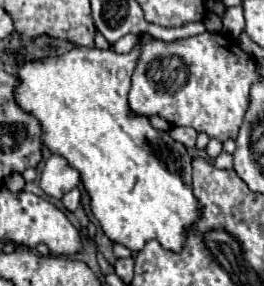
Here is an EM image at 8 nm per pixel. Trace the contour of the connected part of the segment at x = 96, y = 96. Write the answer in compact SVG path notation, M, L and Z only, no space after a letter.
M136 44L128 54L118 54L112 50L100 50L100 48L74 48L62 56L50 56L46 60L40 62L20 62L20 70L18 70L18 78L20 78L20 86L16 88L16 102L22 110L34 114L40 124L42 124L42 142L50 148L52 154L60 154L64 156L70 166L74 166L80 172L82 184L90 194L90 206L94 216L98 218L104 234L116 242L122 244L126 248L130 248L132 252L142 250L142 246L150 240L158 240L162 248L178 252L182 250L182 242L186 242L186 230L190 230L190 226L194 226L194 222L198 222L198 218L202 218L202 208L198 206L198 200L192 194L192 158L186 150L184 144L172 140L166 132L160 132L156 128L152 128L150 120L146 116L136 116L136 118L128 118L128 90L130 90L130 76L134 72L134 66L138 62L138 54L140 54L140 44Z

